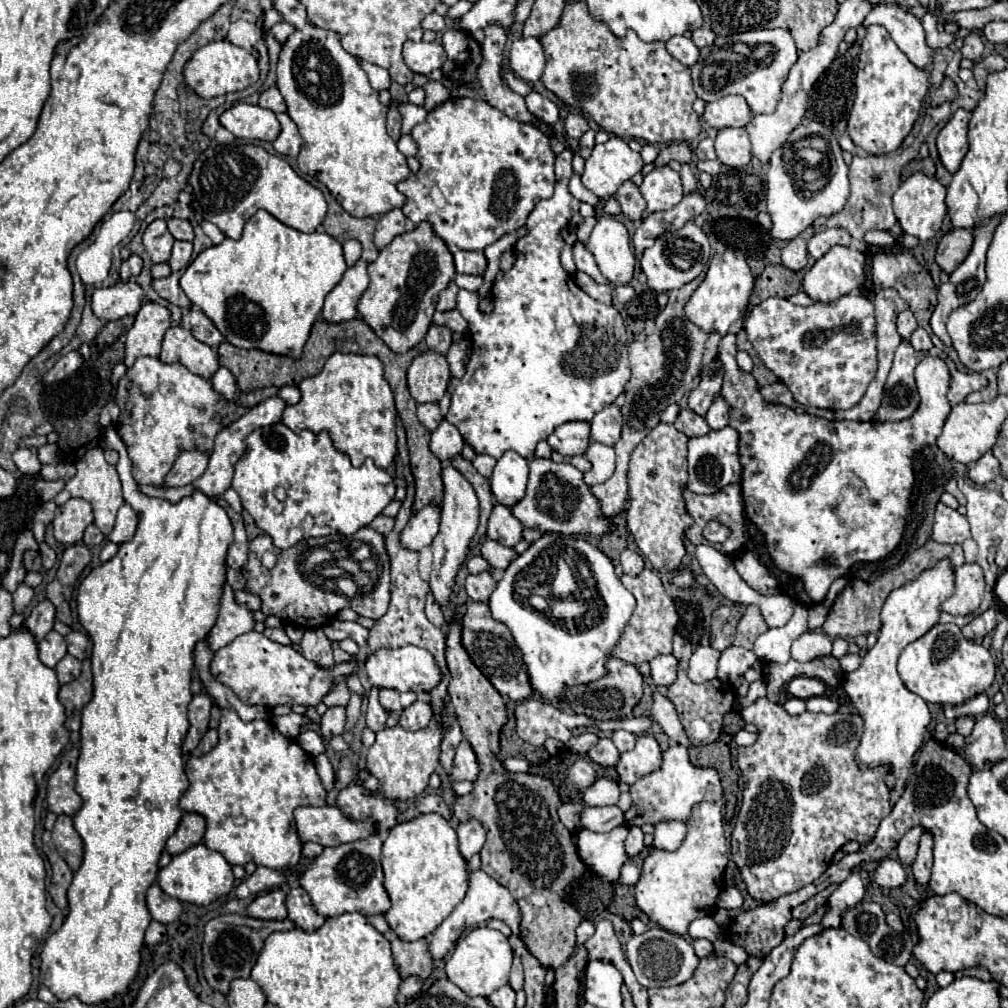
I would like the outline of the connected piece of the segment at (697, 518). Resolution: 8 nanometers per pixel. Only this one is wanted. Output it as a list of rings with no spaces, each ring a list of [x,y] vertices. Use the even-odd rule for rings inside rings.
[[[727,484],[725,488],[721,488],[721,490],[715,492],[715,494],[709,494],[709,496],[701,496],[701,494],[691,492],[689,488],[683,488],[683,498],[685,498],[685,508],[687,508],[687,512],[689,512],[691,518],[693,518],[693,526],[685,530],[685,536],[687,536],[693,544],[707,544],[707,540],[703,538],[701,532],[703,532],[703,528],[705,528],[707,522],[717,520],[717,522],[725,524],[725,526],[731,530],[731,534],[727,536],[725,542],[713,544],[713,546],[715,546],[719,552],[723,552],[723,554],[737,552],[737,548],[745,550],[745,540],[747,540],[747,538],[745,538],[745,516],[743,516],[743,500],[741,500],[741,486],[739,486],[739,484]]]

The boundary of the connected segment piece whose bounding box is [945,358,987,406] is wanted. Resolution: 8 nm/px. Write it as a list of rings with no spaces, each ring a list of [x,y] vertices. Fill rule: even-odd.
[[[947,360],[947,366],[949,366],[949,374],[951,374],[951,386],[949,386],[949,402],[955,406],[959,402],[965,400],[967,394],[975,392],[975,390],[981,390],[987,386],[987,380],[981,378],[979,374],[963,374],[955,368],[955,364],[951,360]]]

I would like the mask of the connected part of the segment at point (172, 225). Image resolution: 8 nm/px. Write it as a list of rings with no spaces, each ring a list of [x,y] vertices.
[[[169,218],[167,220],[169,232],[177,238],[177,240],[193,240],[193,226],[189,224],[189,220],[179,220],[179,218]]]

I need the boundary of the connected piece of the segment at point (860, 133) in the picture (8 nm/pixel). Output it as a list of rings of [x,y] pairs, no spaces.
[[[869,26],[861,48],[859,72],[855,78],[855,102],[849,114],[847,132],[855,146],[865,152],[889,154],[901,146],[919,116],[921,102],[929,90],[929,72],[913,68],[883,26]]]

